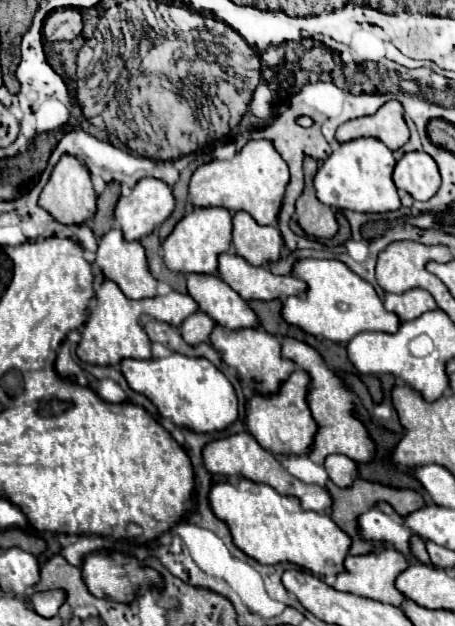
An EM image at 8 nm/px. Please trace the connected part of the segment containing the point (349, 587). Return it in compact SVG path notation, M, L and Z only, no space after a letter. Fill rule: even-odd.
M383 548L365 556L347 556L345 560L345 572L337 576L337 582L333 584L335 590L351 592L357 596L365 596L371 600L379 600L391 606L401 606L405 602L405 596L395 588L395 578L409 566L407 558L395 550L395 548Z

